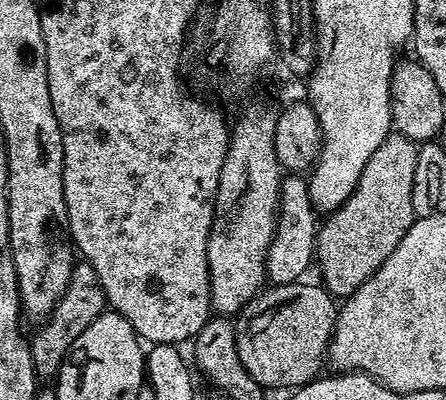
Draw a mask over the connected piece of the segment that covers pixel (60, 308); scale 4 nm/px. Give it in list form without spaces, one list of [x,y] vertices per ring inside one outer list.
[[[87,263],[74,264],[69,286],[63,291],[52,313],[44,318],[42,325],[45,326],[31,337],[33,365],[37,368],[38,378],[56,378],[75,339],[79,339],[79,335],[83,335],[83,331],[87,331],[87,327],[91,327],[91,323],[95,323],[97,316],[106,312],[106,309],[105,292],[99,283],[99,275],[95,275],[95,271]]]

